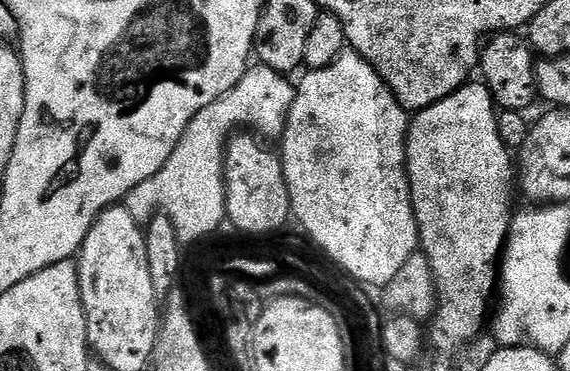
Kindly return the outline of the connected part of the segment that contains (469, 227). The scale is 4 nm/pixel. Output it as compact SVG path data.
M467 81L462 84L460 89L456 89L452 92L448 97L444 97L440 101L436 101L436 105L432 105L431 107L426 107L423 111L417 112L410 119L410 130L406 132L406 176L408 177L408 181L410 182L410 196L412 197L412 205L414 206L414 216L416 217L416 221L418 222L418 241L420 244L421 254L426 256L426 264L430 266L431 273L434 274L434 290L436 292L436 310L433 312L432 318L429 320L428 327L428 335L434 338L434 343L439 347L440 350L446 351L449 347L458 347L461 343L470 343L474 338L478 335L478 330L481 329L482 326L487 326L488 323L488 315L486 319L486 295L495 294L496 291L496 280L500 275L500 260L502 258L503 251L506 250L506 240L510 238L510 221L514 218L516 214L516 206L514 207L514 191L516 195L516 163L512 158L511 148L508 148L504 145L504 141L500 141L500 129L498 128L498 116L499 112L496 110L496 104L494 102L494 98L492 97L492 93L486 88L486 84L481 81Z

